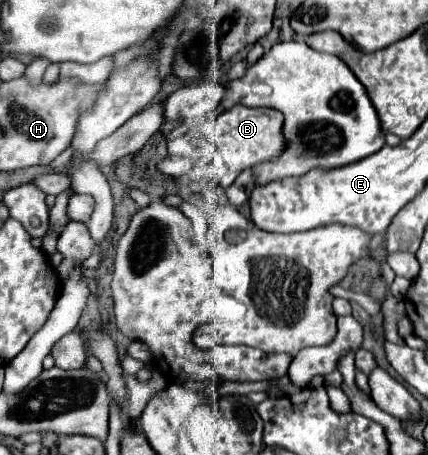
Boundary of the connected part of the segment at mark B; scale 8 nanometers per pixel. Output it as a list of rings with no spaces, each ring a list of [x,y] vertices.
[[[234,105],[226,109],[222,115],[216,119],[208,119],[202,125],[190,125],[188,133],[196,137],[208,139],[212,145],[218,147],[222,159],[232,167],[242,173],[244,169],[250,169],[258,163],[272,161],[280,157],[286,149],[286,139],[284,139],[284,115],[278,109],[270,107],[246,107],[246,105]]]

